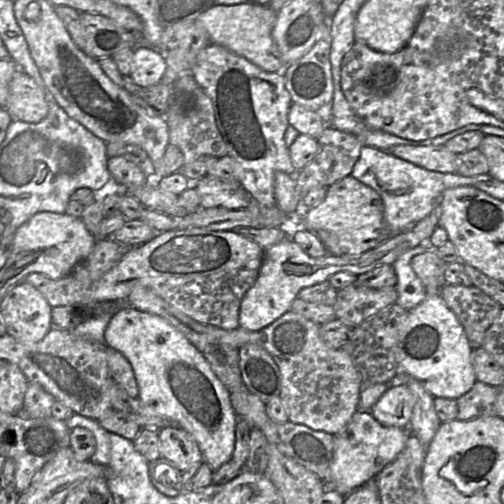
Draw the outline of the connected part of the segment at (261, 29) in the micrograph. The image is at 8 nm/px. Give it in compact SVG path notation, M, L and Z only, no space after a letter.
M244 3L233 5L214 4L196 21L206 30L211 43L221 45L242 56L266 72L282 72L284 64L277 44L272 37L272 29L277 12L269 5Z

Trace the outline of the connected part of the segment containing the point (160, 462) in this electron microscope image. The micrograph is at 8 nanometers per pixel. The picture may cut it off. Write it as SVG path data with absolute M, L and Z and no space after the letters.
M160 458L149 463L150 478L159 492L177 497L185 492L183 472L171 461Z

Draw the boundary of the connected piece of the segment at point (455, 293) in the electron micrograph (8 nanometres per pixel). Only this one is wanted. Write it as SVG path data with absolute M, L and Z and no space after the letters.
M446 284L441 289L441 297L463 326L470 347L473 350L481 348L485 334L494 320L499 316L502 306L474 286Z

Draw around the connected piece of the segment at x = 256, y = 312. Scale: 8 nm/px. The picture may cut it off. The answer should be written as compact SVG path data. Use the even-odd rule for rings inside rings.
M410 229L392 234L379 246L360 255L327 254L324 257L313 258L292 239L287 238L265 250L257 279L242 298L239 327L249 331L262 330L291 310L292 303L298 297L301 289L328 281L333 274L338 272L349 272L358 276L380 265L392 265L403 252L421 243L420 238Z

